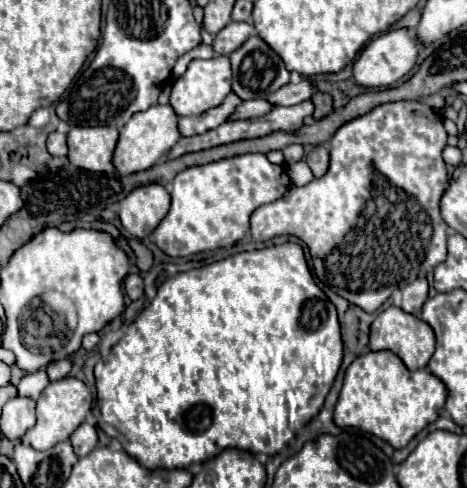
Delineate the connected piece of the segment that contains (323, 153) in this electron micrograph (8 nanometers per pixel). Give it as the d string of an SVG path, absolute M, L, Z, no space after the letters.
M316 146L312 152L306 154L306 164L310 166L314 178L322 178L328 170L328 148L326 146Z

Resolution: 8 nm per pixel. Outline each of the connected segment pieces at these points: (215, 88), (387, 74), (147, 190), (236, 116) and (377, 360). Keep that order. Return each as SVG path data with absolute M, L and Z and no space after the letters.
M216 56L210 60L192 60L188 64L188 70L184 76L180 76L170 94L170 106L178 116L194 116L194 114L204 114L210 108L220 106L224 98L230 94L230 62L226 56Z
M402 28L402 30L392 30L386 34L380 34L356 58L352 80L364 88L386 88L386 86L394 84L396 80L400 80L402 76L406 76L414 68L416 54L418 54L418 42L416 42L416 38L412 38L410 30Z
M146 184L134 188L120 202L120 222L136 238L146 238L162 222L170 210L170 194L160 184Z
M246 100L242 102L232 114L230 114L230 122L232 120L246 120L246 118L258 118L258 116L264 116L272 110L274 106L266 100Z
M366 352L346 370L344 386L334 408L334 422L340 428L358 428L388 442L392 448L404 448L426 424L438 418L448 390L440 378L426 370L408 370L404 362L388 352Z

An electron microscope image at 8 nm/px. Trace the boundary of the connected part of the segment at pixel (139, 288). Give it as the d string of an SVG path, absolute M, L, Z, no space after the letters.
M128 274L128 278L124 280L124 290L130 300L138 300L144 292L144 282L142 282L140 274Z

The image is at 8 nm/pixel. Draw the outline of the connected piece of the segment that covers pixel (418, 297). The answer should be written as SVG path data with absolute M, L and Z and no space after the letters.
M416 278L414 282L410 282L404 290L404 302L402 302L402 310L414 316L420 316L420 310L428 298L428 282L426 278Z

